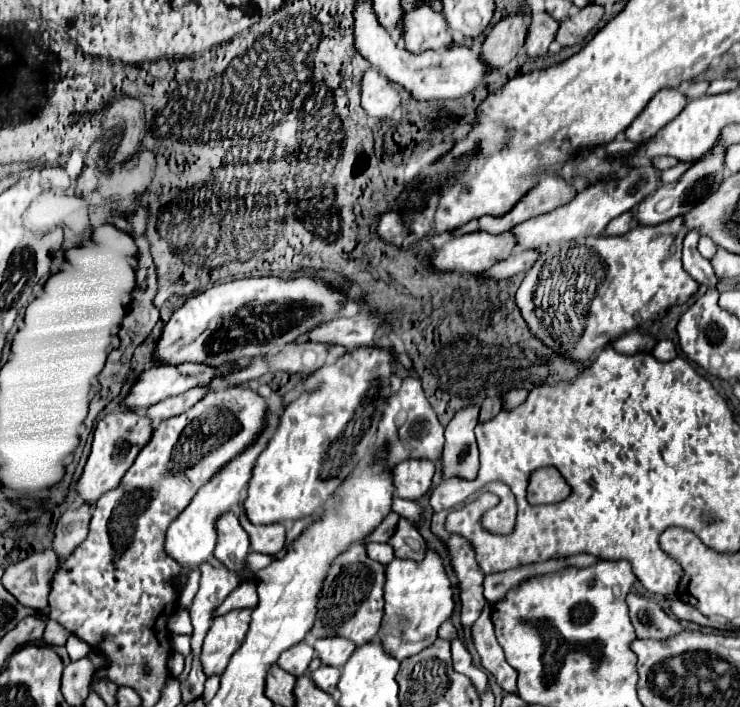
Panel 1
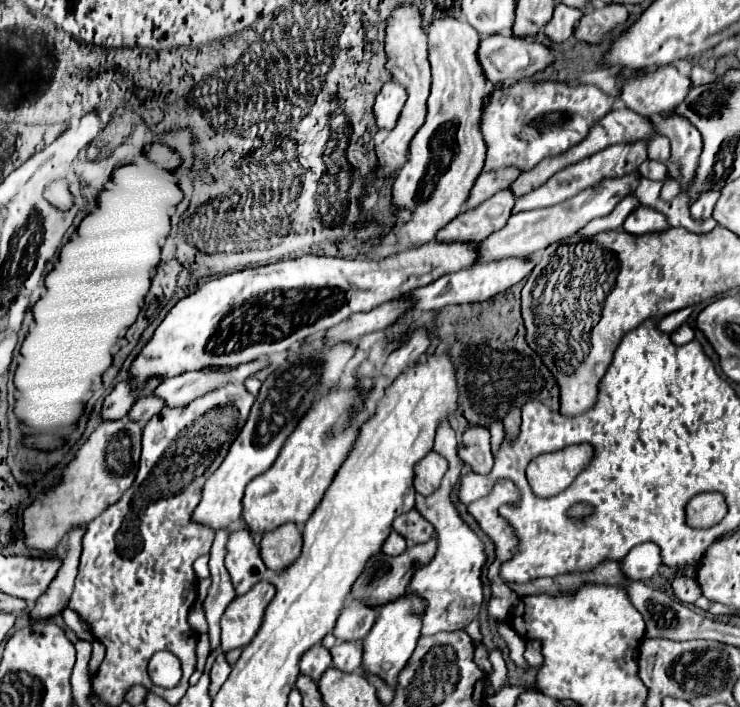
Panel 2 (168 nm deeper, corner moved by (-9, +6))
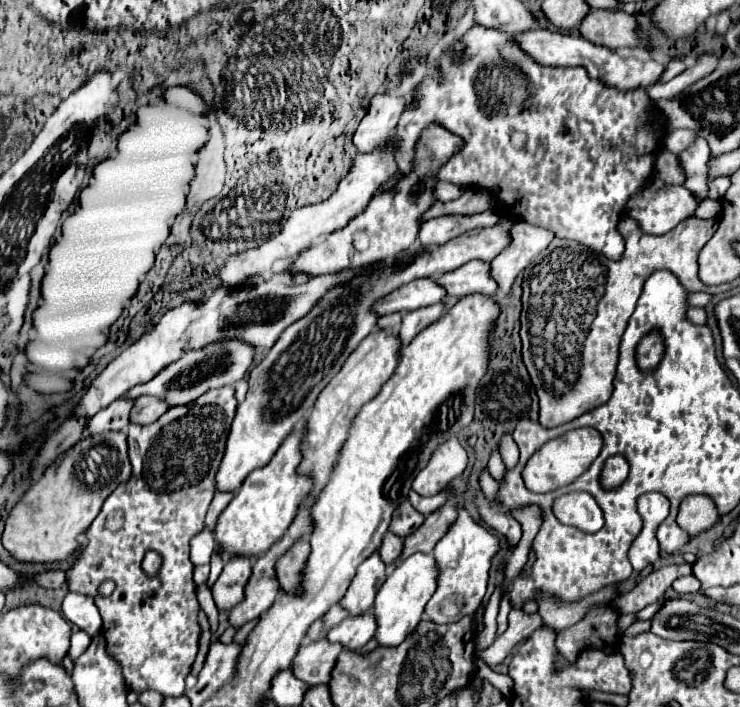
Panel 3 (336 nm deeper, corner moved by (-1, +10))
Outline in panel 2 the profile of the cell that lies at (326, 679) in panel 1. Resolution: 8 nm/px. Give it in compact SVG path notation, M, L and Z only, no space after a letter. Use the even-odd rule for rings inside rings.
M361 641L357 643L337 643L331 649L333 667L345 673L353 673L361 665Z

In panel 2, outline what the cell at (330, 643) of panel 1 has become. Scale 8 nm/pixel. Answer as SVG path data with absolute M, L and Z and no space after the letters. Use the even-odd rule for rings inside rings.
M349 601L333 629L337 641L361 641L373 627L375 611L361 601Z

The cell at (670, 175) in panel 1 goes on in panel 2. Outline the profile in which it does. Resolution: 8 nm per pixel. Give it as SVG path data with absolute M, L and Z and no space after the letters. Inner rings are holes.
M647 159L639 167L639 174L651 180L664 181L667 176L667 166L664 163Z

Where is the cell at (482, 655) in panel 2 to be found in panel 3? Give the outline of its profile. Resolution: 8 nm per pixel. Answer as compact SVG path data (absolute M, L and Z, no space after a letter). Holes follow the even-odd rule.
M513 609L509 613L509 627L507 631L495 639L495 643L485 649L485 651L477 651L477 657L481 657L489 667L495 667L499 663L505 661L505 657L519 645L523 643L537 627L545 627L545 623L541 621L539 613L525 613L521 609Z

